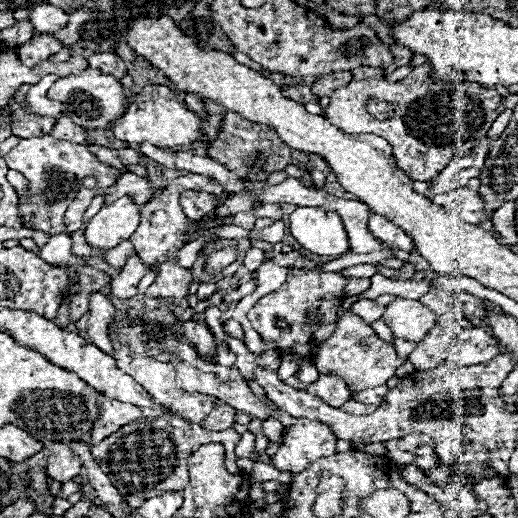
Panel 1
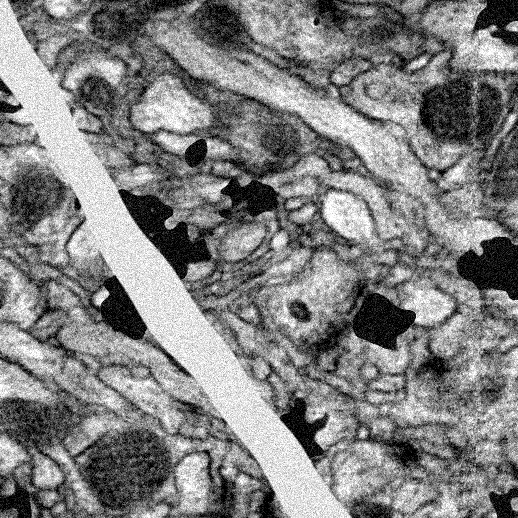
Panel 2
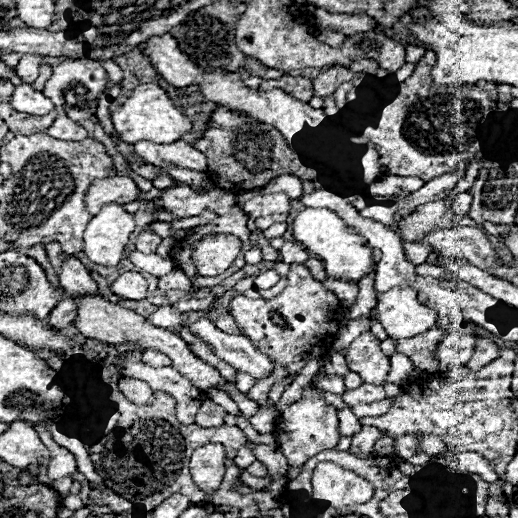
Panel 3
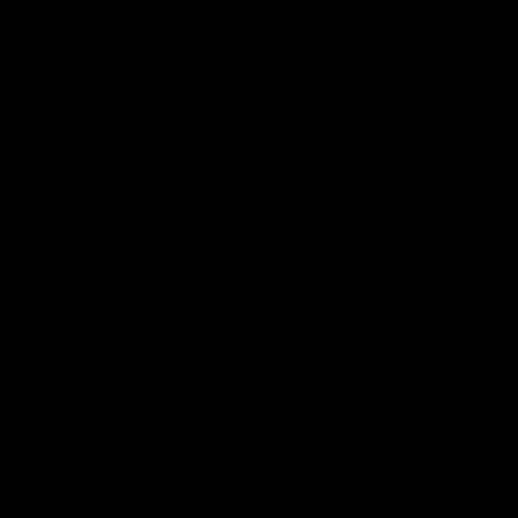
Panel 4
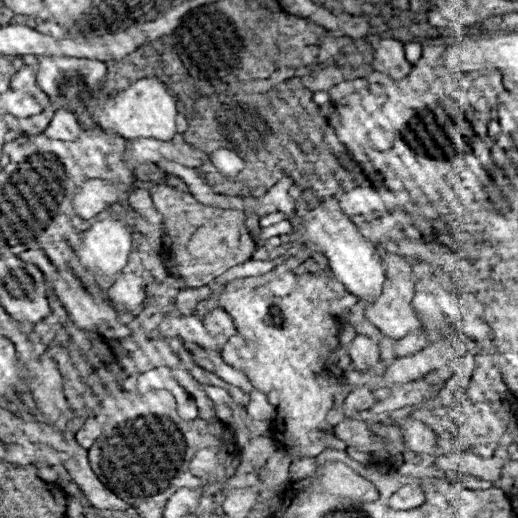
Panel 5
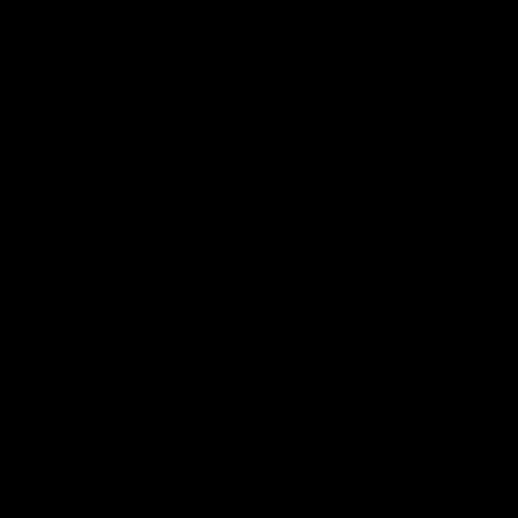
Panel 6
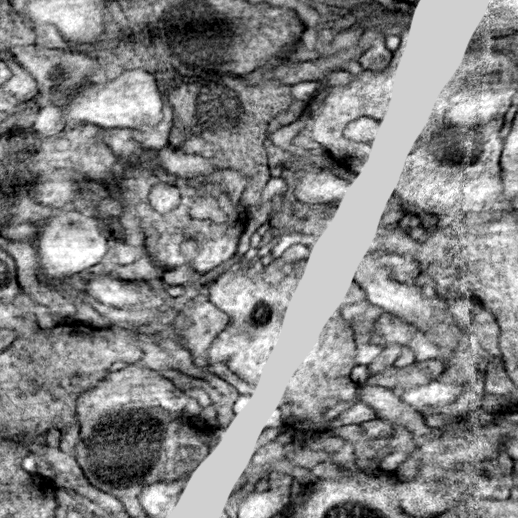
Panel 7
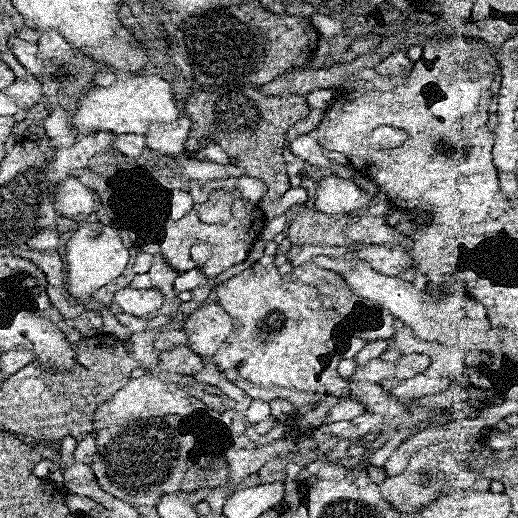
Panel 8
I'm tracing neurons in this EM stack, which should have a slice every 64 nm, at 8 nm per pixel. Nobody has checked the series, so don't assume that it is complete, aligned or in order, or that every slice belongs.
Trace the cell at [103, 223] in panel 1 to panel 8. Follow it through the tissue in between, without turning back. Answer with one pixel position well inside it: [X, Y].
[95, 257]

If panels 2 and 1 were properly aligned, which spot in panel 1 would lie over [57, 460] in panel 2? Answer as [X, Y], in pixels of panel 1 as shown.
[72, 450]

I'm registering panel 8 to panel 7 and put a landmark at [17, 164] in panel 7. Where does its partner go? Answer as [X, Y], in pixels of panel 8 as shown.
[37, 173]

